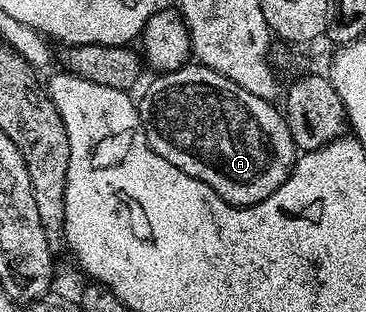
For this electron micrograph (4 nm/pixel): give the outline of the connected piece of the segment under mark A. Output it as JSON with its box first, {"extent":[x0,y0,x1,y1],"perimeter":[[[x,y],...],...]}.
{"extent":[138,62,298,206],"perimeter":[[[189,62],[183,68],[175,68],[172,72],[165,72],[157,75],[155,78],[157,80],[149,82],[148,89],[144,92],[144,97],[139,97],[138,107],[140,110],[140,120],[144,124],[144,132],[148,135],[150,146],[158,154],[162,154],[162,158],[166,158],[166,162],[178,166],[178,170],[182,170],[202,182],[206,182],[225,202],[237,206],[262,202],[262,198],[270,198],[270,194],[274,194],[274,190],[278,190],[278,186],[282,186],[282,182],[286,182],[286,178],[292,172],[293,164],[296,163],[298,151],[291,140],[290,130],[287,129],[287,122],[283,111],[277,106],[275,108],[275,103],[272,100],[263,100],[260,96],[250,94],[250,90],[242,90],[242,86],[230,82],[230,78],[205,68],[199,62]]]}

